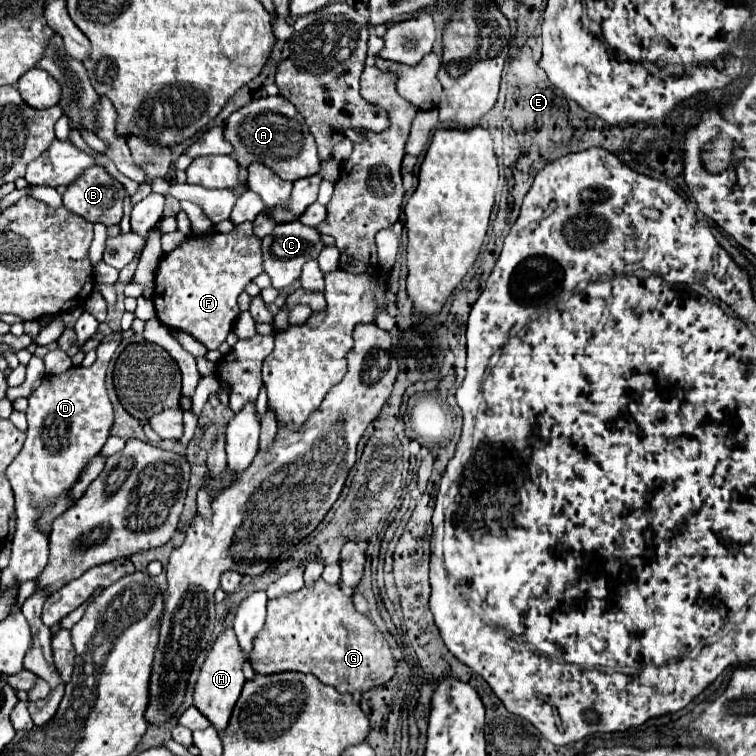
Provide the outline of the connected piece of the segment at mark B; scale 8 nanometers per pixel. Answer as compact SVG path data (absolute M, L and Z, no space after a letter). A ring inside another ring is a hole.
M90 167L74 185L66 187L62 195L64 207L84 217L90 223L114 225L122 219L122 201L126 197L124 187L114 181L104 169Z

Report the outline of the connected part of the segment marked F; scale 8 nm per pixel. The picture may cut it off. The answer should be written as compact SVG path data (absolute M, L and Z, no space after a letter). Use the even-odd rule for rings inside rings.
M240 223L226 235L212 233L208 239L186 237L178 249L160 259L152 295L156 315L166 327L192 335L206 349L218 349L240 313L238 295L260 273L260 239L254 235L252 223Z

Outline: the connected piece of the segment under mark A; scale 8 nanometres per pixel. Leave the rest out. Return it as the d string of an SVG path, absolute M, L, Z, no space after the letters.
M282 95L254 99L246 107L232 113L226 123L226 139L232 143L236 161L242 169L246 169L252 161L258 161L286 181L320 173L320 159L314 137L308 125L302 121L302 115Z

